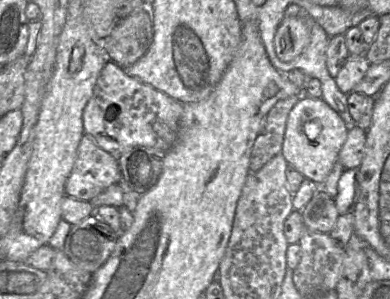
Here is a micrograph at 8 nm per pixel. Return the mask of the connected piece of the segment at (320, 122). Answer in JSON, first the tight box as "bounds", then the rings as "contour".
{"bounds":[281,96,348,186],"contour":[[[301,96],[288,115],[281,154],[304,178],[322,186],[338,161],[348,132],[344,121],[326,102]]]}

